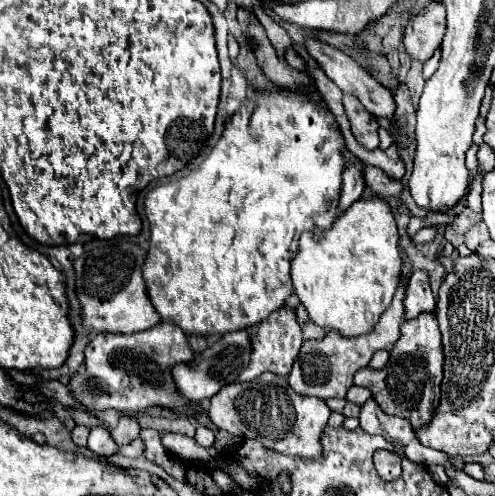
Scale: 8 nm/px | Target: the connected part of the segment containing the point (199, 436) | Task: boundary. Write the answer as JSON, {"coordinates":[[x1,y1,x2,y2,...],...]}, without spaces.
{"coordinates":[[198,426,194,440,196,440,200,446,212,448,212,446,214,446,214,440,216,440,216,436,214,436,214,432,212,432,210,428,206,428,206,426]]}

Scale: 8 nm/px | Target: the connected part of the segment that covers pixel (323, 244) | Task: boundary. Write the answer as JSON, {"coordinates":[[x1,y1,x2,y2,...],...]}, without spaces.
{"coordinates":[[378,196,356,200,336,218,320,242,314,242,312,234,304,234,300,238,300,248,292,258,294,292,310,320,320,328,336,330,346,338,372,332,398,290,400,272,402,258,394,214]]}

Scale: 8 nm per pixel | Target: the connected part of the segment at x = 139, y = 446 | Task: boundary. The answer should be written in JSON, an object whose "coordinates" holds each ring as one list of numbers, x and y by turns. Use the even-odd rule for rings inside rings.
{"coordinates":[[136,438,136,440,134,440,132,444,128,444,128,446,120,446,120,448,118,448,118,454,128,456,128,458,140,458,142,452,144,452,144,444,142,444,140,438]]}

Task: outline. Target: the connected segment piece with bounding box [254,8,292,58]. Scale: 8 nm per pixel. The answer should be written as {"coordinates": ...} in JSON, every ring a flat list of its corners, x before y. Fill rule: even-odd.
{"coordinates":[[254,8,254,14,256,14,256,18,260,20,260,24,264,26,266,34,268,34,268,40,270,40,272,46,276,48,278,58,284,58,286,48,292,46,292,40,290,40,290,36,288,36,288,32,286,32,280,24,276,24,262,8]]}

